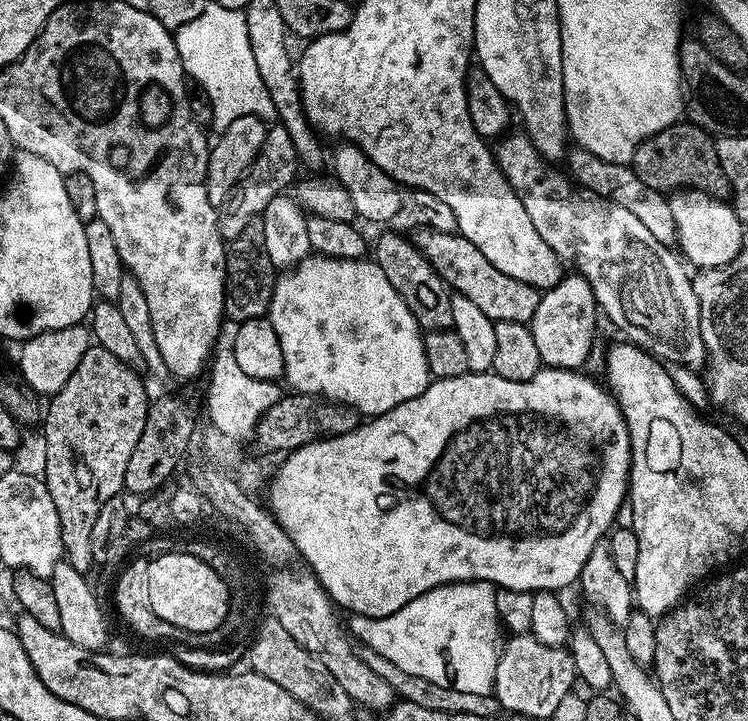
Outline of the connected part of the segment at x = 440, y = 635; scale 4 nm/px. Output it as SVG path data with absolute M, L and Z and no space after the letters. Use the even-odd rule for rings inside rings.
M485 580L443 584L406 602L402 610L389 616L353 615L350 632L359 643L372 647L406 674L418 675L435 685L463 693L486 695L492 692L502 647L496 591Z

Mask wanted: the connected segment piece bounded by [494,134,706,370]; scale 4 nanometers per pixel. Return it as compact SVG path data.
M505 135L495 145L494 155L502 174L518 198L522 198L526 214L530 214L530 222L534 222L534 230L542 234L542 242L546 242L561 261L568 263L569 260L577 268L575 271L592 289L599 311L608 315L609 322L624 335L621 337L637 344L661 362L699 369L699 364L701 367L705 363L706 353L700 333L698 298L692 289L692 276L681 257L671 247L660 244L658 238L646 230L646 225L626 210L626 206L618 206L618 202L602 198L589 188L574 186L567 175L564 177L552 169L555 167L541 156L527 135L512 135Z

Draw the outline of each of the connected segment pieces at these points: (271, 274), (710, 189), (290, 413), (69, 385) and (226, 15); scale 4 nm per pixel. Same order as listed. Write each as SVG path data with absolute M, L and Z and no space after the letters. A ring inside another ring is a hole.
M252 220L238 234L238 238L226 244L226 278L224 279L224 315L232 322L258 320L268 315L270 298L276 285L278 270L266 254L266 237L262 234L262 222Z
M677 122L661 128L658 134L647 136L631 153L630 167L646 186L657 190L699 190L717 198L727 197L730 192L720 168L716 140L691 122Z
M284 394L266 414L256 423L254 441L260 448L268 452L287 454L295 448L306 446L315 440L325 440L331 436L341 436L354 430L361 423L362 417L355 408L341 406L331 400L321 399L319 396L305 396L303 394Z
M91 346L70 375L69 381L47 401L49 404L46 404L42 416L42 433L46 440L46 468L42 479L58 510L63 559L74 566L74 570L85 574L91 573L91 568L94 568L90 534L98 519L98 510L102 510L106 502L117 499L124 492L126 462L130 462L130 454L134 454L134 446L138 446L138 438L142 438L142 430L146 426L150 395L144 389L143 378L136 371L133 365L114 358L110 350Z
M210 2L194 22L186 22L186 26L175 29L174 35L185 73L195 79L212 99L213 129L223 130L243 116L256 116L265 122L277 119L270 94L254 62L247 18L241 9Z

